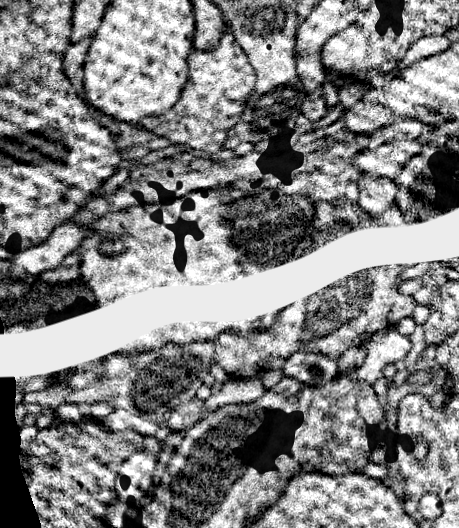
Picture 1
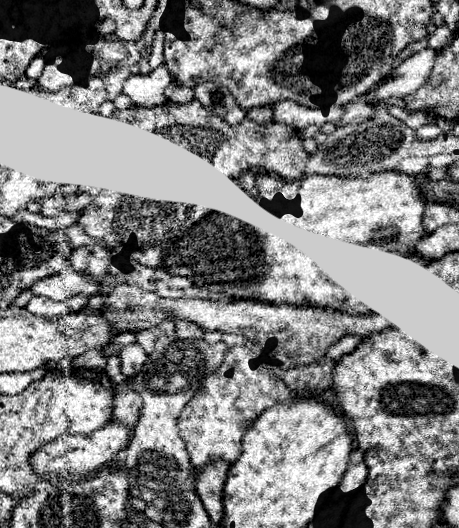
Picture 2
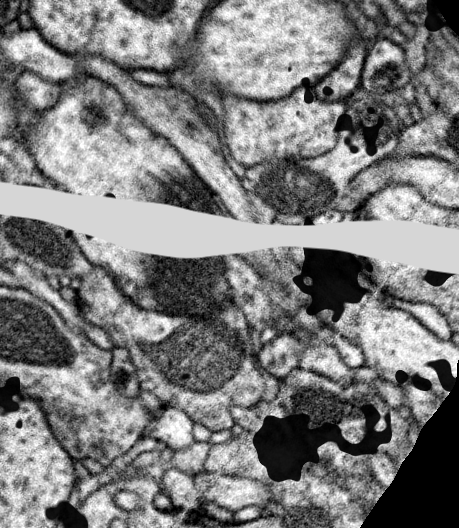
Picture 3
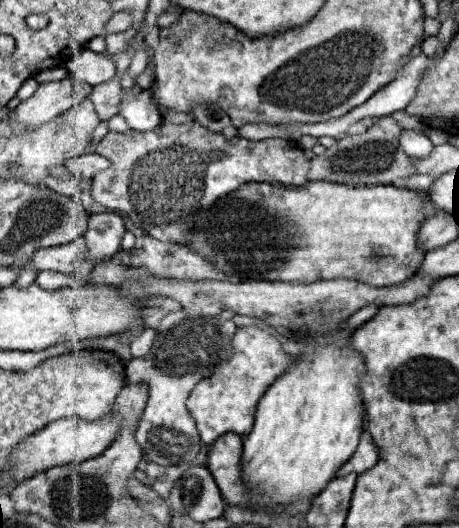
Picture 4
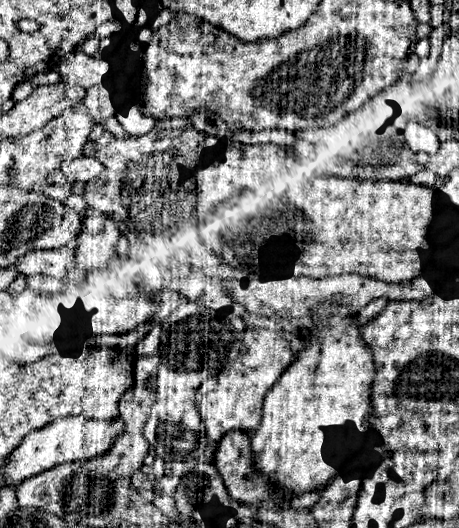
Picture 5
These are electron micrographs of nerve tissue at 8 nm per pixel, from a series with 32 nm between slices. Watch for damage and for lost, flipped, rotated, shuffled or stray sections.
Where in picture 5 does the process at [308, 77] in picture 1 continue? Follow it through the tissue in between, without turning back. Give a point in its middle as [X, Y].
[99, 494]

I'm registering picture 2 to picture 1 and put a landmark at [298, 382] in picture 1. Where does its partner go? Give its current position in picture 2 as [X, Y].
[235, 94]

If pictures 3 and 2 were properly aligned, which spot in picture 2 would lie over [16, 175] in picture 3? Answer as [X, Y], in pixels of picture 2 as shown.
[409, 151]

